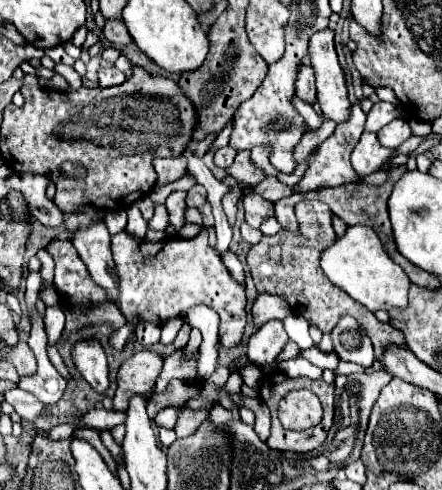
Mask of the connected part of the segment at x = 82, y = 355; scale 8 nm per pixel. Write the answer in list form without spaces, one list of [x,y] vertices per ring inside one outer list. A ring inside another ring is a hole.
[[[82,340],[72,348],[72,362],[96,392],[108,388],[108,364],[104,346],[98,340]]]

